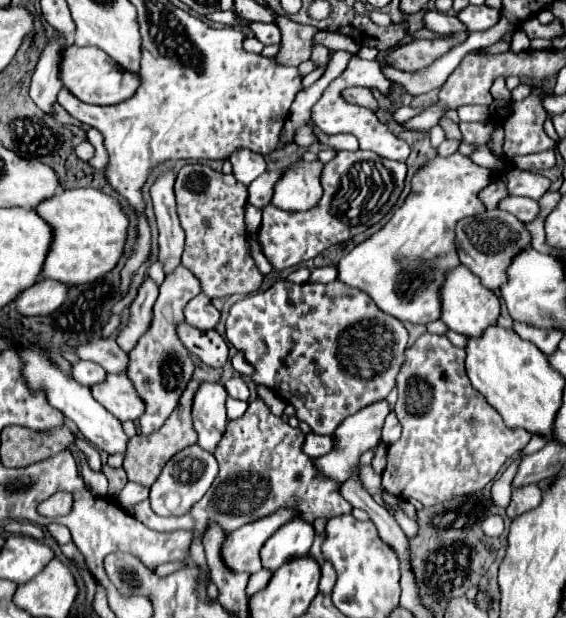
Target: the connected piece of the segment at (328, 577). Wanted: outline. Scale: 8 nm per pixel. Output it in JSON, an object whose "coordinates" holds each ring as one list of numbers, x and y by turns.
{"coordinates":[[324,562,324,566,322,566,322,578,320,578,322,592,330,594,332,588,334,588,334,584,336,584,336,572,334,572,334,568,326,568,326,562]]}

